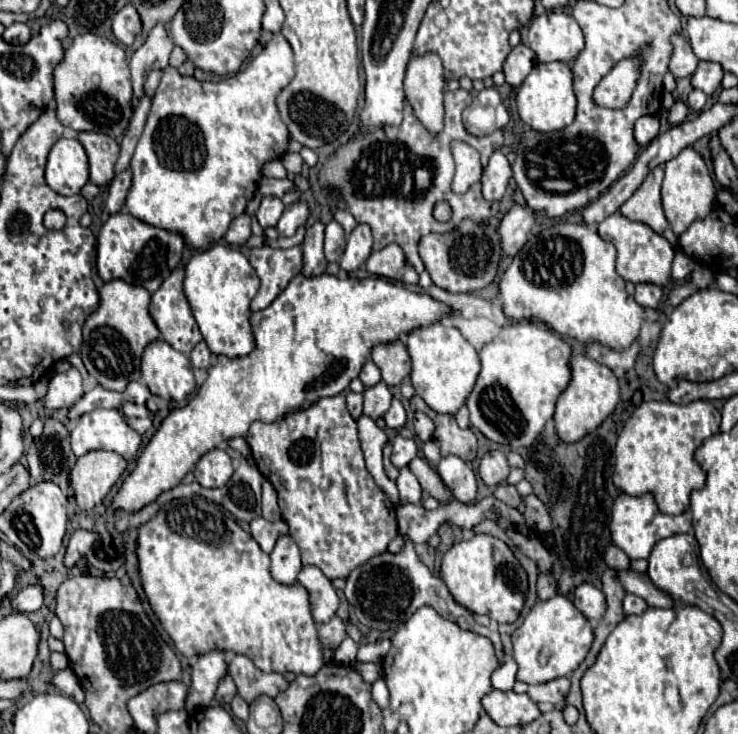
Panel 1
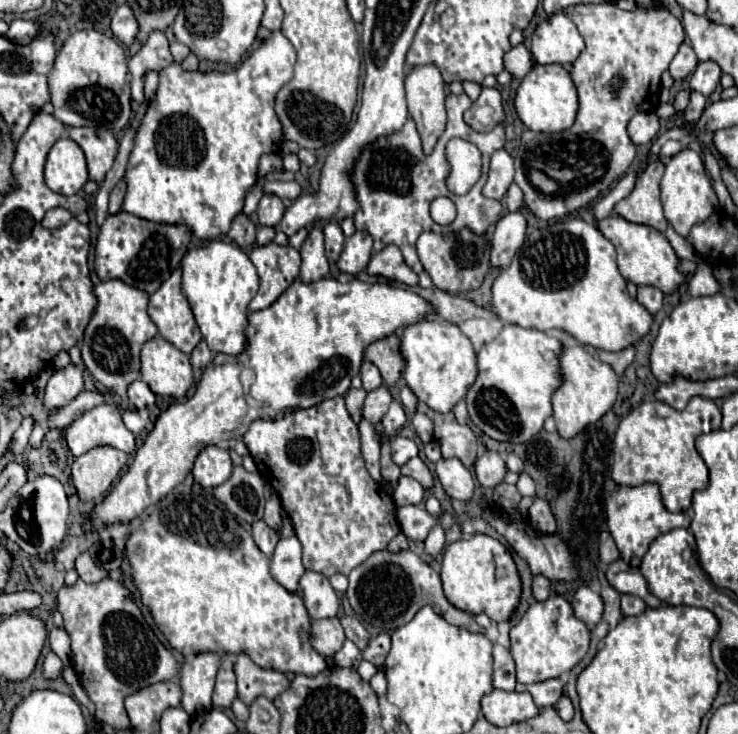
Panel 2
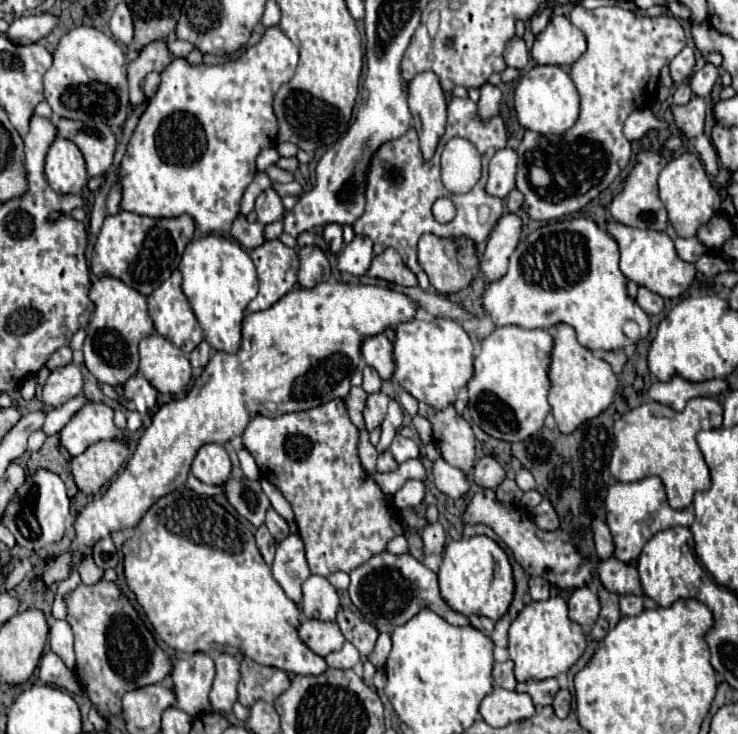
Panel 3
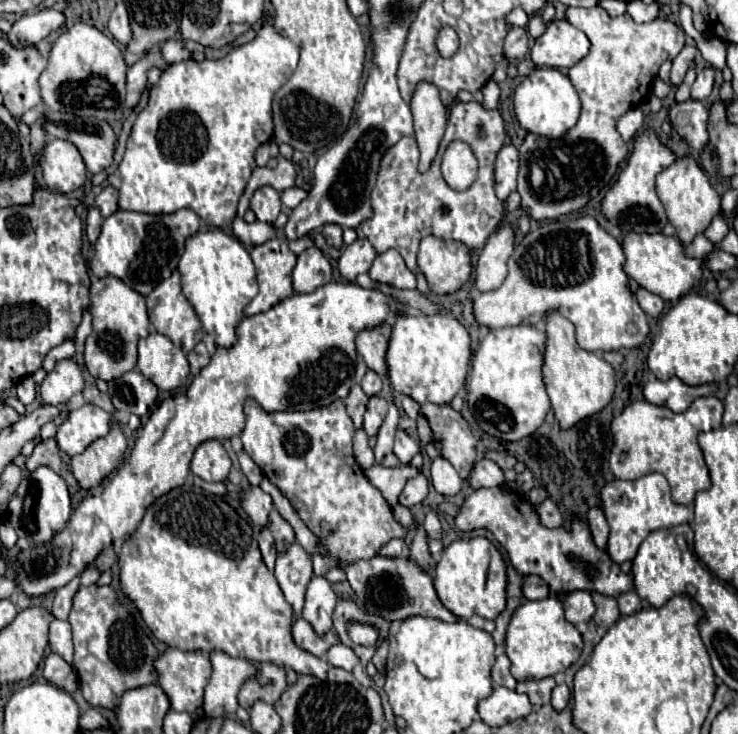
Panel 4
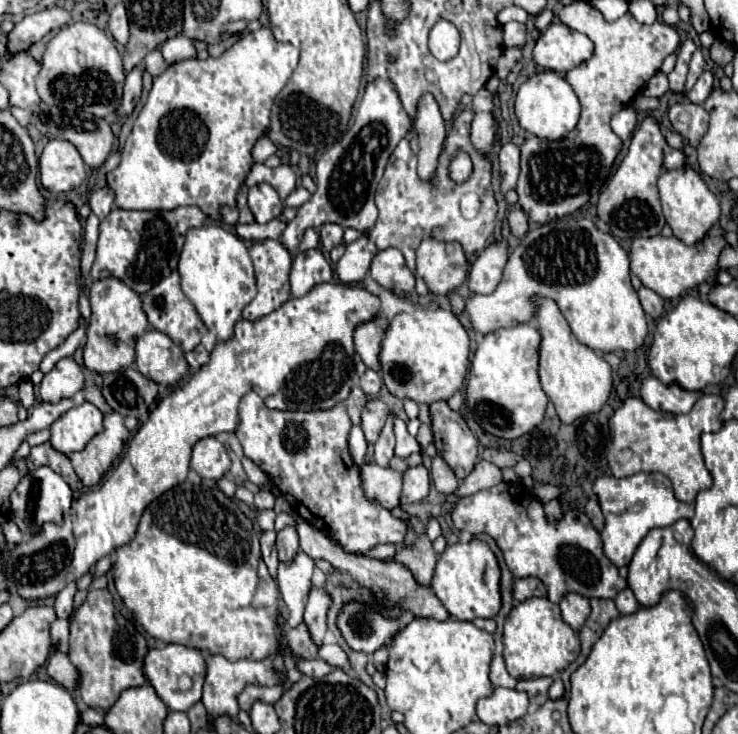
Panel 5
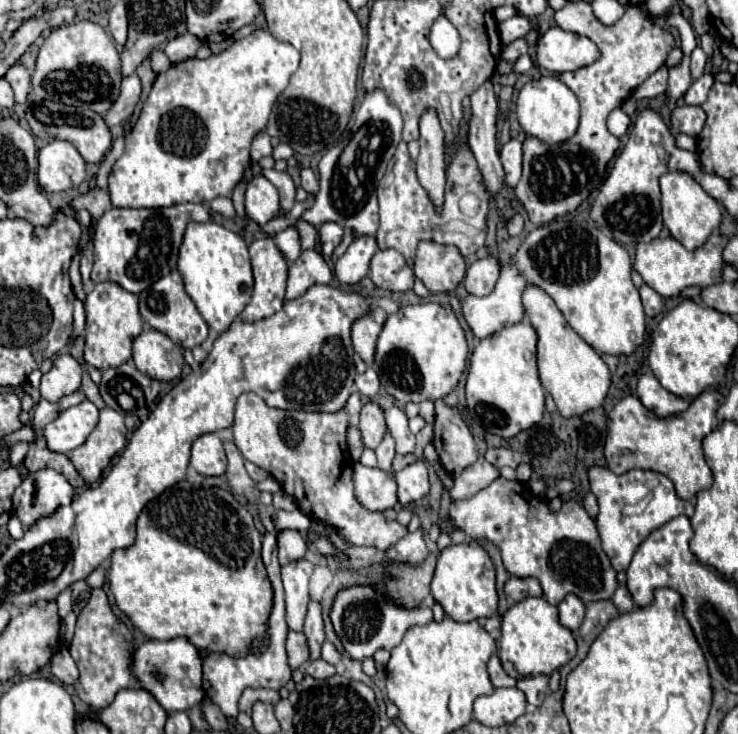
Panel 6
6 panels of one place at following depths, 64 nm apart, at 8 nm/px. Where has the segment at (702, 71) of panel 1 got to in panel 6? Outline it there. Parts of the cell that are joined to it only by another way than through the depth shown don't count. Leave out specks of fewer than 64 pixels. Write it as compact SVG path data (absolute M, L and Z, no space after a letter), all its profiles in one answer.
M702 74L702 76L688 88L688 92L684 94L684 102L686 102L686 104L692 104L692 106L700 106L700 104L706 100L708 90L712 88L712 84L714 84L712 74Z

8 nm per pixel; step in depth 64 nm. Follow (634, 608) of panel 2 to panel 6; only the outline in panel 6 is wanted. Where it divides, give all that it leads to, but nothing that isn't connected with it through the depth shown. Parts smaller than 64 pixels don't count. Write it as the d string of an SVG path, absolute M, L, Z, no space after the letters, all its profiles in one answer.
M618 586L618 588L616 588L616 592L614 592L614 596L612 596L612 602L614 602L614 606L616 606L620 612L628 612L628 610L634 608L632 596L630 596L630 592L628 592L626 586Z

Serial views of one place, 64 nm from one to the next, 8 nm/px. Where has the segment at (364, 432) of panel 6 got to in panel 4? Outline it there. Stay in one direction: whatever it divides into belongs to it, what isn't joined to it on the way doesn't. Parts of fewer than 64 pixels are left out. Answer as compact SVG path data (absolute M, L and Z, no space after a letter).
M372 396L364 414L364 430L370 438L376 436L376 432L380 430L380 424L384 422L386 412L388 412L388 402L380 396Z

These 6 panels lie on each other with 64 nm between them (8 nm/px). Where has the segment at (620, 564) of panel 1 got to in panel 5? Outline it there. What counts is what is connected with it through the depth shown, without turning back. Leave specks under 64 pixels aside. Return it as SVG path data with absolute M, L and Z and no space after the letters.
M590 498L590 500L586 502L586 516L592 520L592 524L594 524L598 530L602 530L604 518L602 518L602 512L600 512L600 506L598 506L598 500Z

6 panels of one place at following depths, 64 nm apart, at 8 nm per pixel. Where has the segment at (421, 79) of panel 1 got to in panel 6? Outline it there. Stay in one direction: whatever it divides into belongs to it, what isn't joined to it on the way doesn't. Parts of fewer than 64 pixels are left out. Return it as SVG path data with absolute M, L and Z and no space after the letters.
M428 110L420 118L420 156L416 162L418 182L428 192L432 204L440 208L444 204L446 186L446 162L444 162L444 134L434 110Z

